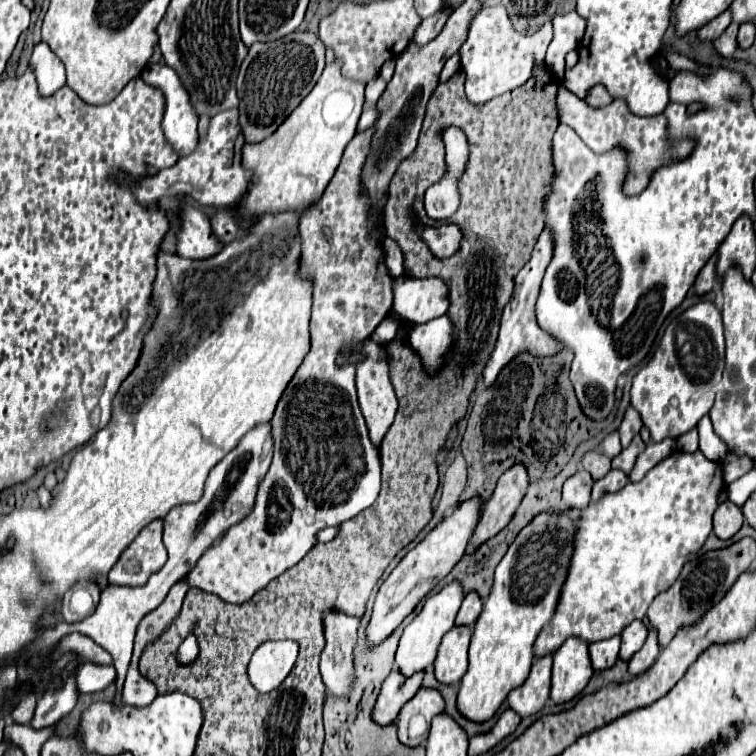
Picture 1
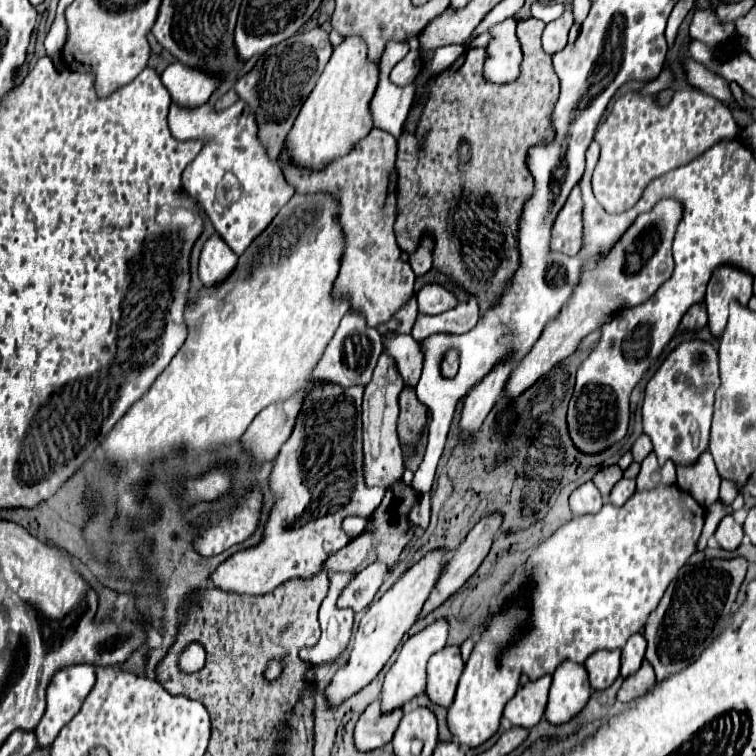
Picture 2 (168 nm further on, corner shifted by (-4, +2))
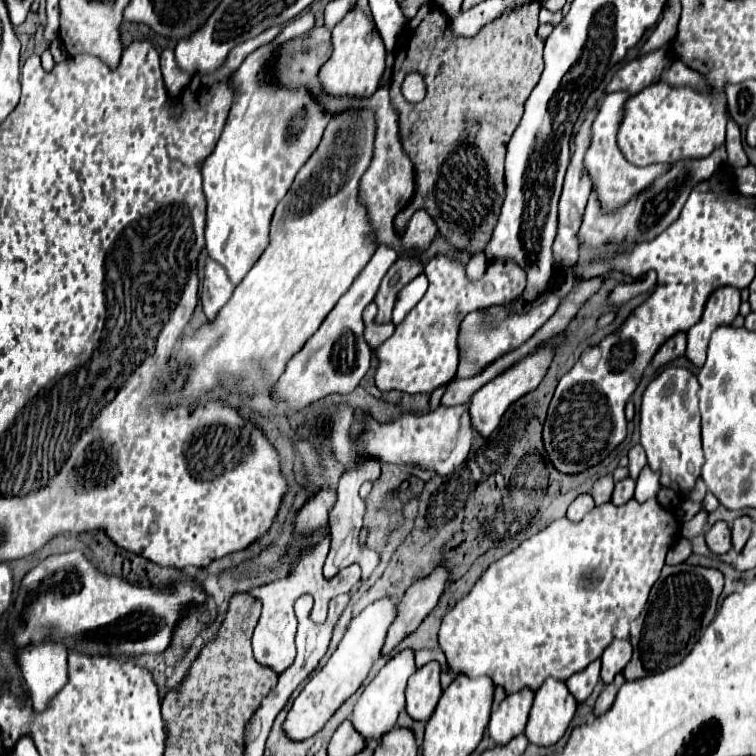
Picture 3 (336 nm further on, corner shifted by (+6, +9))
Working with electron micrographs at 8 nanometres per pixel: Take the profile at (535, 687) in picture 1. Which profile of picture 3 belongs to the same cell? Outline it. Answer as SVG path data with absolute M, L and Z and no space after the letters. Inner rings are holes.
M525 688L517 694L507 696L499 704L499 710L491 714L487 726L487 734L493 740L493 744L507 744L509 740L513 740L513 736L523 734L531 710L531 702L533 702L533 692Z

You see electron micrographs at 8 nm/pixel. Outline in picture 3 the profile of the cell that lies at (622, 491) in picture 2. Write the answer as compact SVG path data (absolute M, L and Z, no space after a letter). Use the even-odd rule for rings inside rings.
M625 478L621 482L615 484L615 490L613 490L613 504L619 506L619 504L625 504L633 498L633 492L635 492L635 482L631 478Z

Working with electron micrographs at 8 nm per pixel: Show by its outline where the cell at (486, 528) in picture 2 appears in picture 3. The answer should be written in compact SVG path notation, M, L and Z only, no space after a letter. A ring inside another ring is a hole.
M439 566L429 578L417 580L413 586L407 588L405 596L399 600L397 616L387 630L387 638L381 654L389 654L405 636L417 630L423 618L437 606L437 600L443 594L447 580L449 580L447 568Z

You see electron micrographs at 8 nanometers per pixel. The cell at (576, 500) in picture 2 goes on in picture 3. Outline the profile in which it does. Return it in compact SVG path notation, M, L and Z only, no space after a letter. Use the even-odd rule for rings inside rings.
M583 494L583 496L579 496L579 498L569 506L567 518L569 518L571 522L579 522L587 512L591 512L593 506L595 506L595 504L593 504L593 498L591 498L589 494Z

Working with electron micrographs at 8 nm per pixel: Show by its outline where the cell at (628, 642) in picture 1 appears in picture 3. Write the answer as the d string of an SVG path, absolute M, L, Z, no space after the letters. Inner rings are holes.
M615 640L601 656L601 680L611 684L613 678L623 672L627 662L631 660L631 644L627 640Z

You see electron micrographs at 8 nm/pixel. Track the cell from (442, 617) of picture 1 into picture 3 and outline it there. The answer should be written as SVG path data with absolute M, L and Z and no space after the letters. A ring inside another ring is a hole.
M403 650L401 654L397 654L395 658L391 658L381 672L367 684L367 688L363 690L361 698L357 700L353 714L351 714L351 722L353 728L365 738L365 744L379 744L381 738L393 730L393 726L397 724L397 716L399 712L405 708L405 688L407 688L407 680L409 676L415 672L415 660L413 660L413 652L411 650Z

